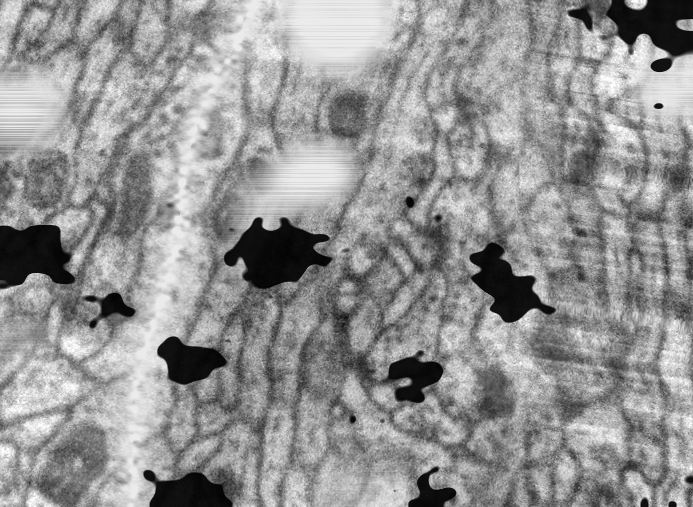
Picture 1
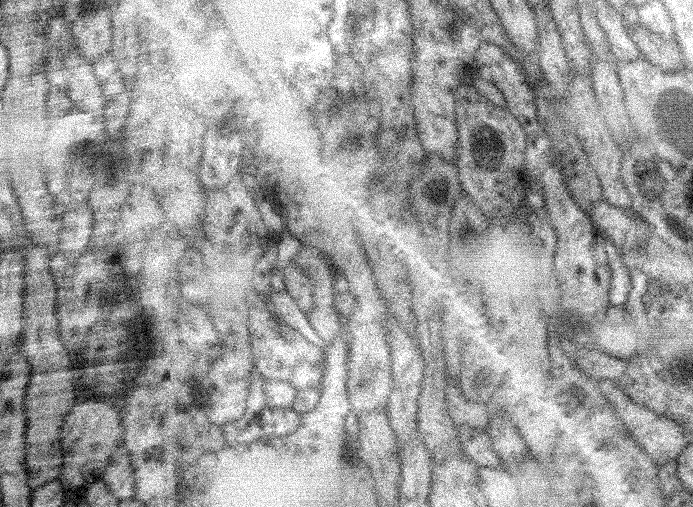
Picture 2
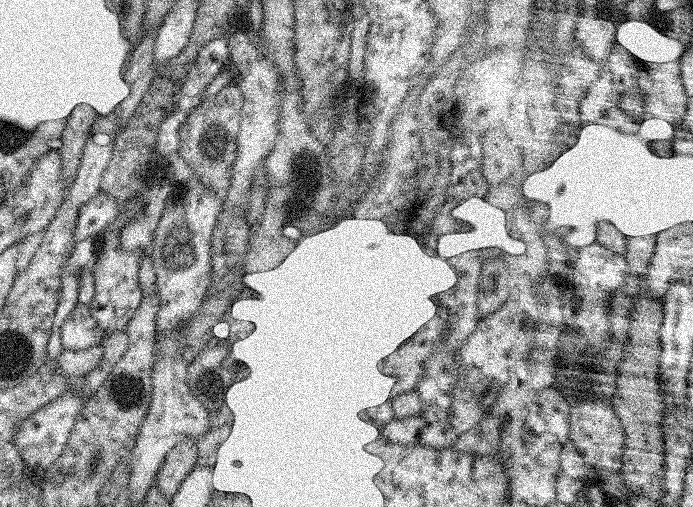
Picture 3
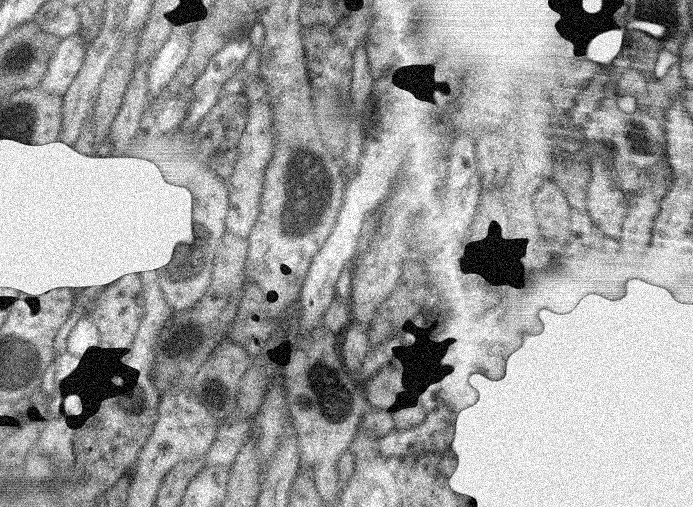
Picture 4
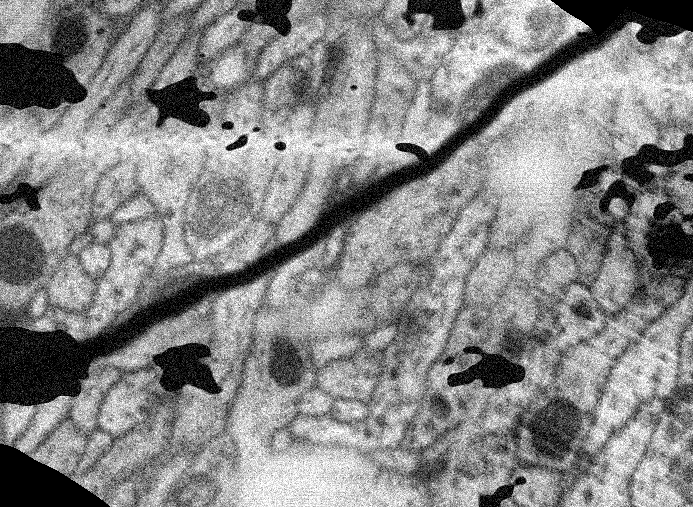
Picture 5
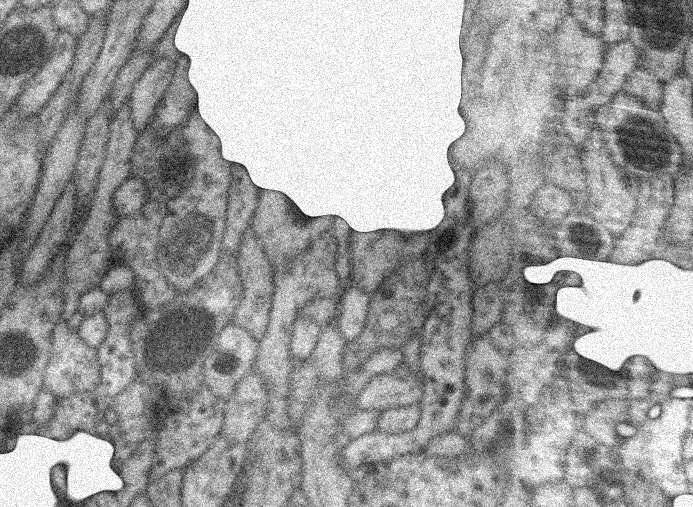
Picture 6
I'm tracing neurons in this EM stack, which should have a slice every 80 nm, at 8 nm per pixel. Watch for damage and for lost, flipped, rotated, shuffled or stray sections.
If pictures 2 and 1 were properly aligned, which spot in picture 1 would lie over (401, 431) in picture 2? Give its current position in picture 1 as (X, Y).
(287, 429)

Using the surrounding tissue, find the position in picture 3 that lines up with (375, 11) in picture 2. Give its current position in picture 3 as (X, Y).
(323, 5)

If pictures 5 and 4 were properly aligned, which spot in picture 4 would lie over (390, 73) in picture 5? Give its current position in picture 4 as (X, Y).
(325, 63)

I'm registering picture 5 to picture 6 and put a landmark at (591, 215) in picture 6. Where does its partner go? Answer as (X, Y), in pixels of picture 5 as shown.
(593, 288)

